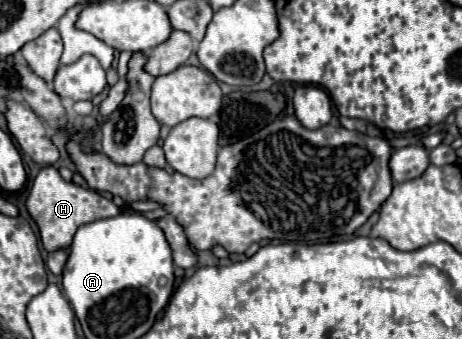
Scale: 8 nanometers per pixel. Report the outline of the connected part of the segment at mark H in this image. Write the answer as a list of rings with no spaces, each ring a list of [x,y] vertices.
[[[53,166],[39,170],[39,174],[33,180],[33,186],[29,190],[25,206],[27,206],[27,212],[31,214],[31,218],[39,226],[41,242],[43,242],[43,248],[47,252],[53,252],[59,248],[69,248],[73,234],[77,232],[77,228],[81,224],[89,224],[89,222],[95,222],[99,218],[111,218],[111,216],[121,214],[119,206],[115,206],[111,200],[103,198],[95,190],[81,188],[73,182],[65,182]]]

